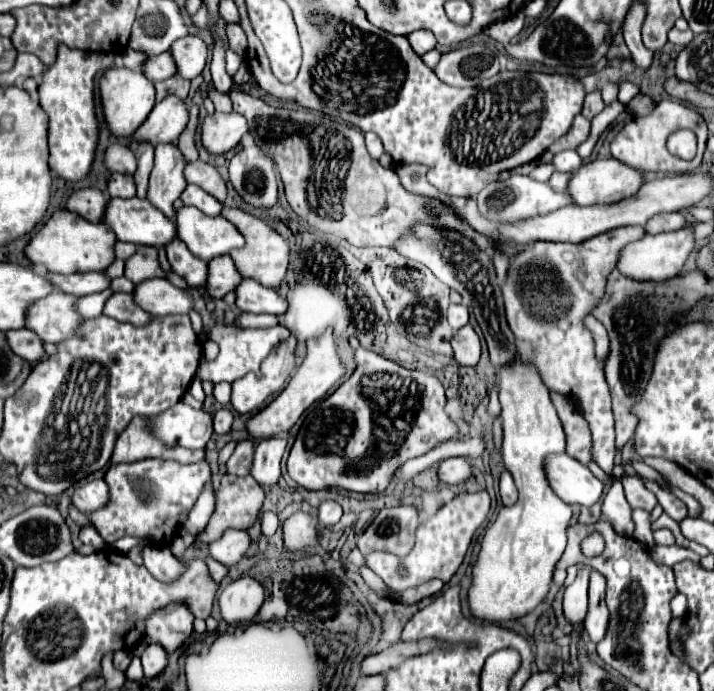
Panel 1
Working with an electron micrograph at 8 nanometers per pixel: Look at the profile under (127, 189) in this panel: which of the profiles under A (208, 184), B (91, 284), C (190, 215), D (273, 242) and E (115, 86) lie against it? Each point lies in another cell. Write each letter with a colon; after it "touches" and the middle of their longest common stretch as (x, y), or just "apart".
A: apart
B: apart
C: apart
D: apart
E: apart

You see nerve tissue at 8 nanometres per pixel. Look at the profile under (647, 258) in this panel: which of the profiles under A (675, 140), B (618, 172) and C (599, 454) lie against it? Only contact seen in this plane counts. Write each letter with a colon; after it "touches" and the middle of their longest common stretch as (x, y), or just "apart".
A: apart
B: apart
C: touches (625, 245)

